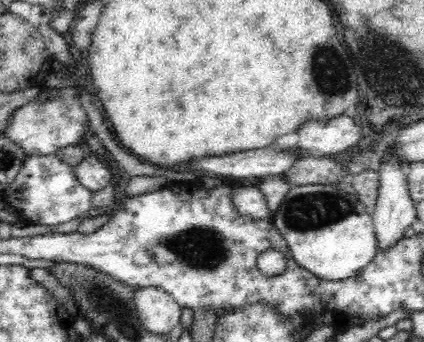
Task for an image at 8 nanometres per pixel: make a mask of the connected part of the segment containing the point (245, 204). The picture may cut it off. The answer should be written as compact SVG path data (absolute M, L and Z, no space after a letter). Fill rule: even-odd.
M238 186L229 194L232 199L233 211L245 219L272 220L272 213L268 208L268 202L264 199L264 193L258 186Z

